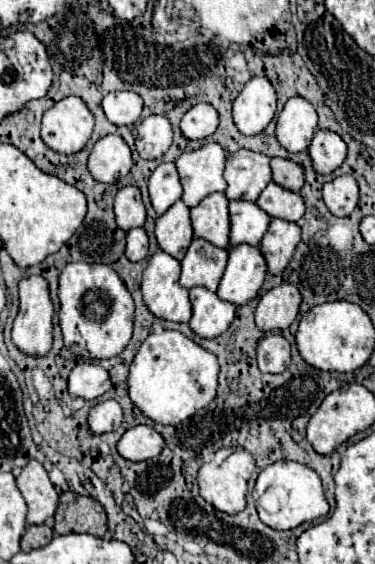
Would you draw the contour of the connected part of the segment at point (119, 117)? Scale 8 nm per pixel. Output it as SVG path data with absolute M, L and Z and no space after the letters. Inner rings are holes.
M111 92L103 98L103 112L115 126L131 126L139 120L143 100L135 92Z

